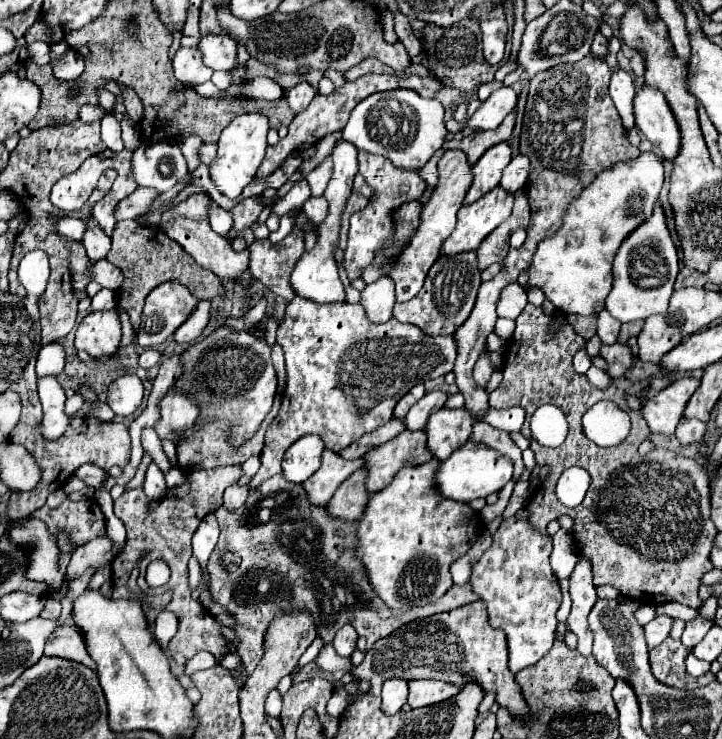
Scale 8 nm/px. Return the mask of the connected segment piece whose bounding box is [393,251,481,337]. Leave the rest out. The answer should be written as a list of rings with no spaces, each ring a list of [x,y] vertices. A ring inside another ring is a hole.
[[[457,253],[457,257],[439,257],[427,273],[423,289],[405,303],[395,303],[393,317],[401,323],[417,325],[425,335],[453,335],[459,325],[469,317],[477,289],[481,285],[479,269],[477,269],[477,253]]]

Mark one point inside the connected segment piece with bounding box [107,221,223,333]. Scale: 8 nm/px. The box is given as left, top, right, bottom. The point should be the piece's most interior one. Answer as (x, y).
(147, 259)

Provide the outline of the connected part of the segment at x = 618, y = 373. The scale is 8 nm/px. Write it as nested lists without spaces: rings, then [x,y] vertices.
[[[621,343],[603,345],[601,351],[599,351],[599,355],[607,361],[605,373],[609,373],[611,377],[623,377],[625,371],[633,365],[631,349],[627,345],[621,345]]]

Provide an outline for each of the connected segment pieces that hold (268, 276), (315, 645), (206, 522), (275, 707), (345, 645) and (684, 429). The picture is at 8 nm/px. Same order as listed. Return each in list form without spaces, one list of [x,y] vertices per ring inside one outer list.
[[[291,231],[277,245],[269,239],[255,239],[249,247],[249,271],[275,295],[291,301],[295,297],[289,285],[289,273],[303,253],[301,231]]]
[[[315,639],[315,641],[311,643],[311,647],[307,649],[307,653],[305,653],[305,655],[299,659],[299,665],[297,665],[297,669],[293,671],[293,677],[295,677],[295,675],[299,675],[299,673],[301,673],[301,669],[303,669],[307,663],[311,663],[311,661],[317,657],[317,653],[319,653],[321,645],[323,645],[323,641],[321,641],[321,639]]]
[[[209,513],[207,517],[201,519],[201,525],[193,535],[193,555],[199,559],[200,567],[204,571],[207,571],[207,559],[213,547],[217,545],[217,537],[219,537],[219,525],[215,515]]]
[[[271,691],[269,693],[265,709],[267,709],[269,717],[279,717],[279,713],[281,713],[281,693],[279,691]]]
[[[345,625],[343,629],[337,631],[333,639],[333,647],[341,657],[351,657],[351,653],[355,651],[355,645],[357,645],[357,631],[351,625]]]
[[[681,417],[675,437],[679,439],[681,445],[691,445],[691,443],[701,443],[705,435],[705,423],[701,423],[699,419],[687,419]]]

